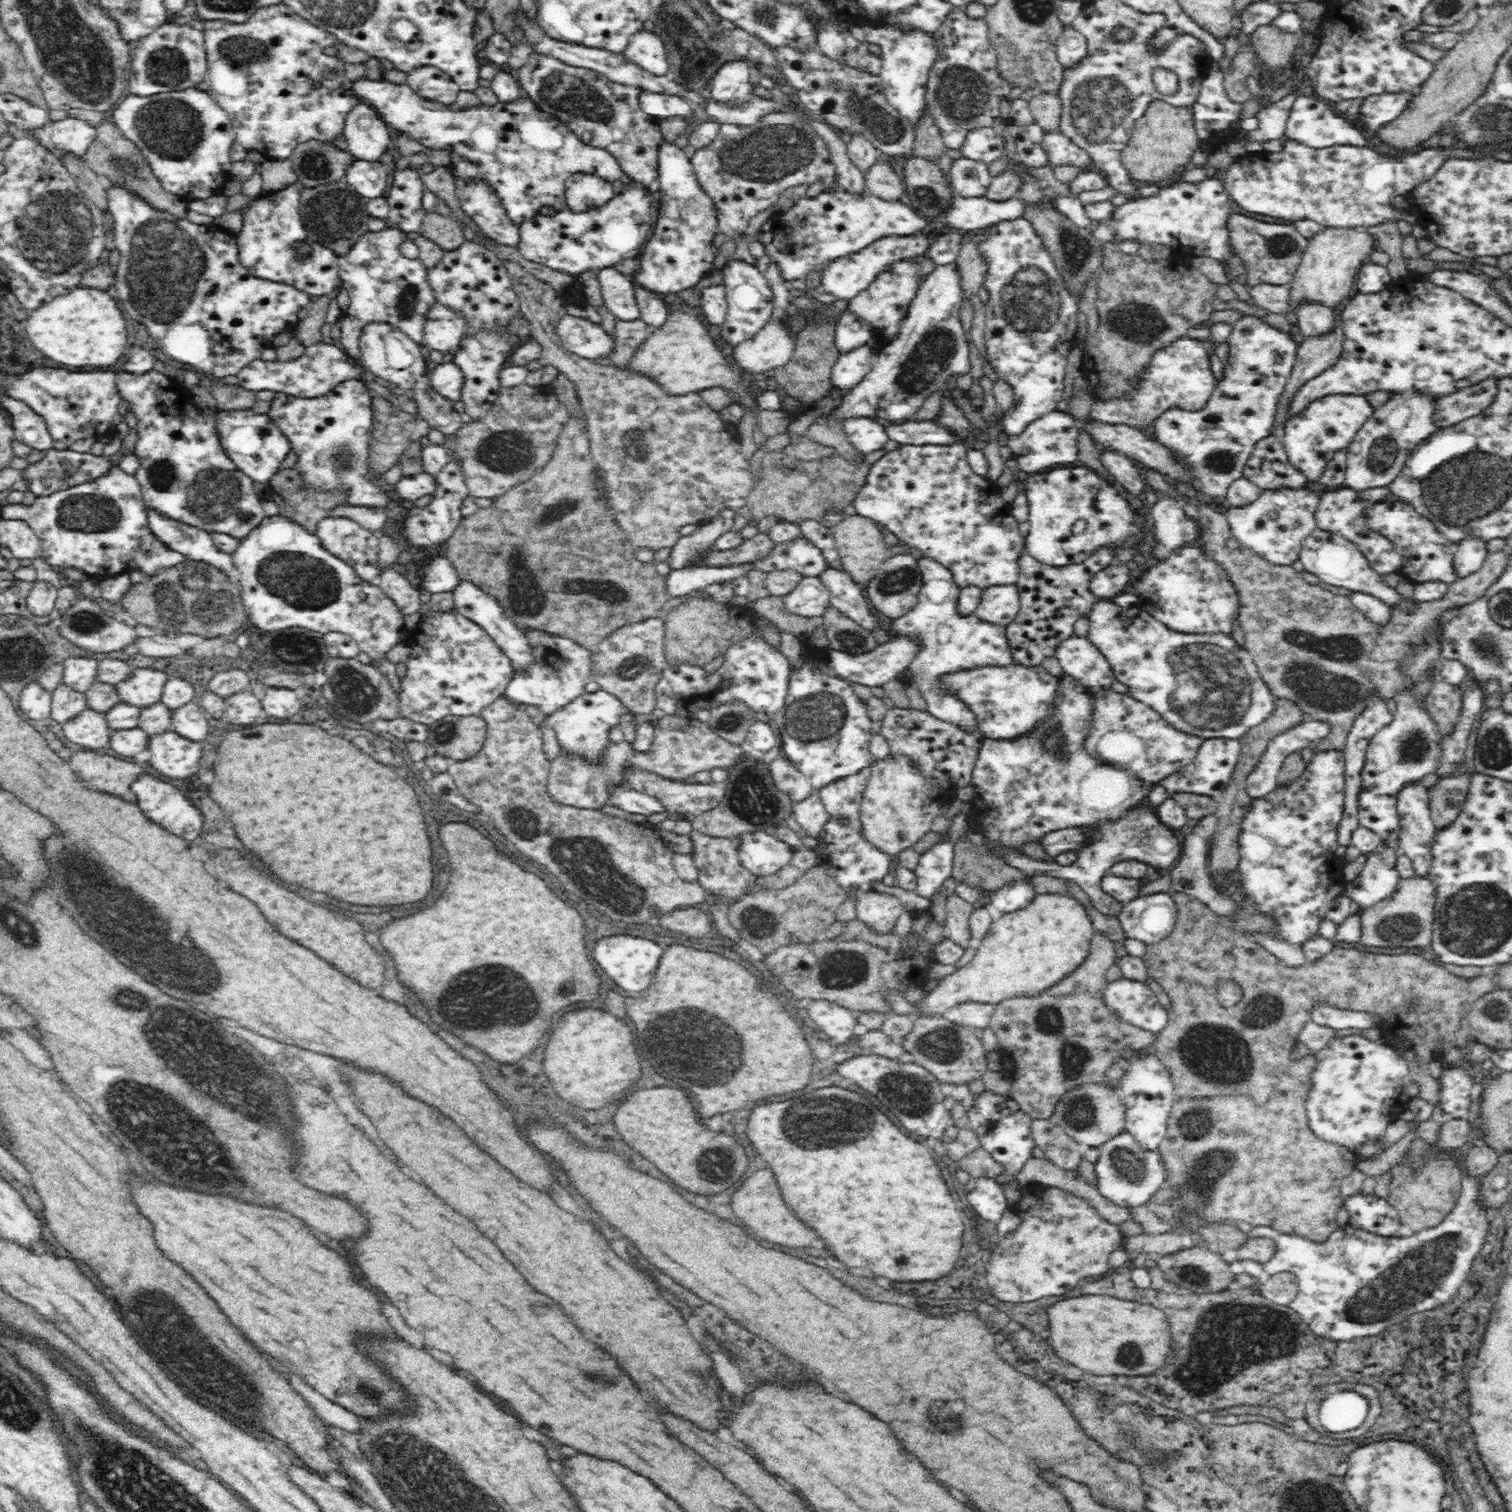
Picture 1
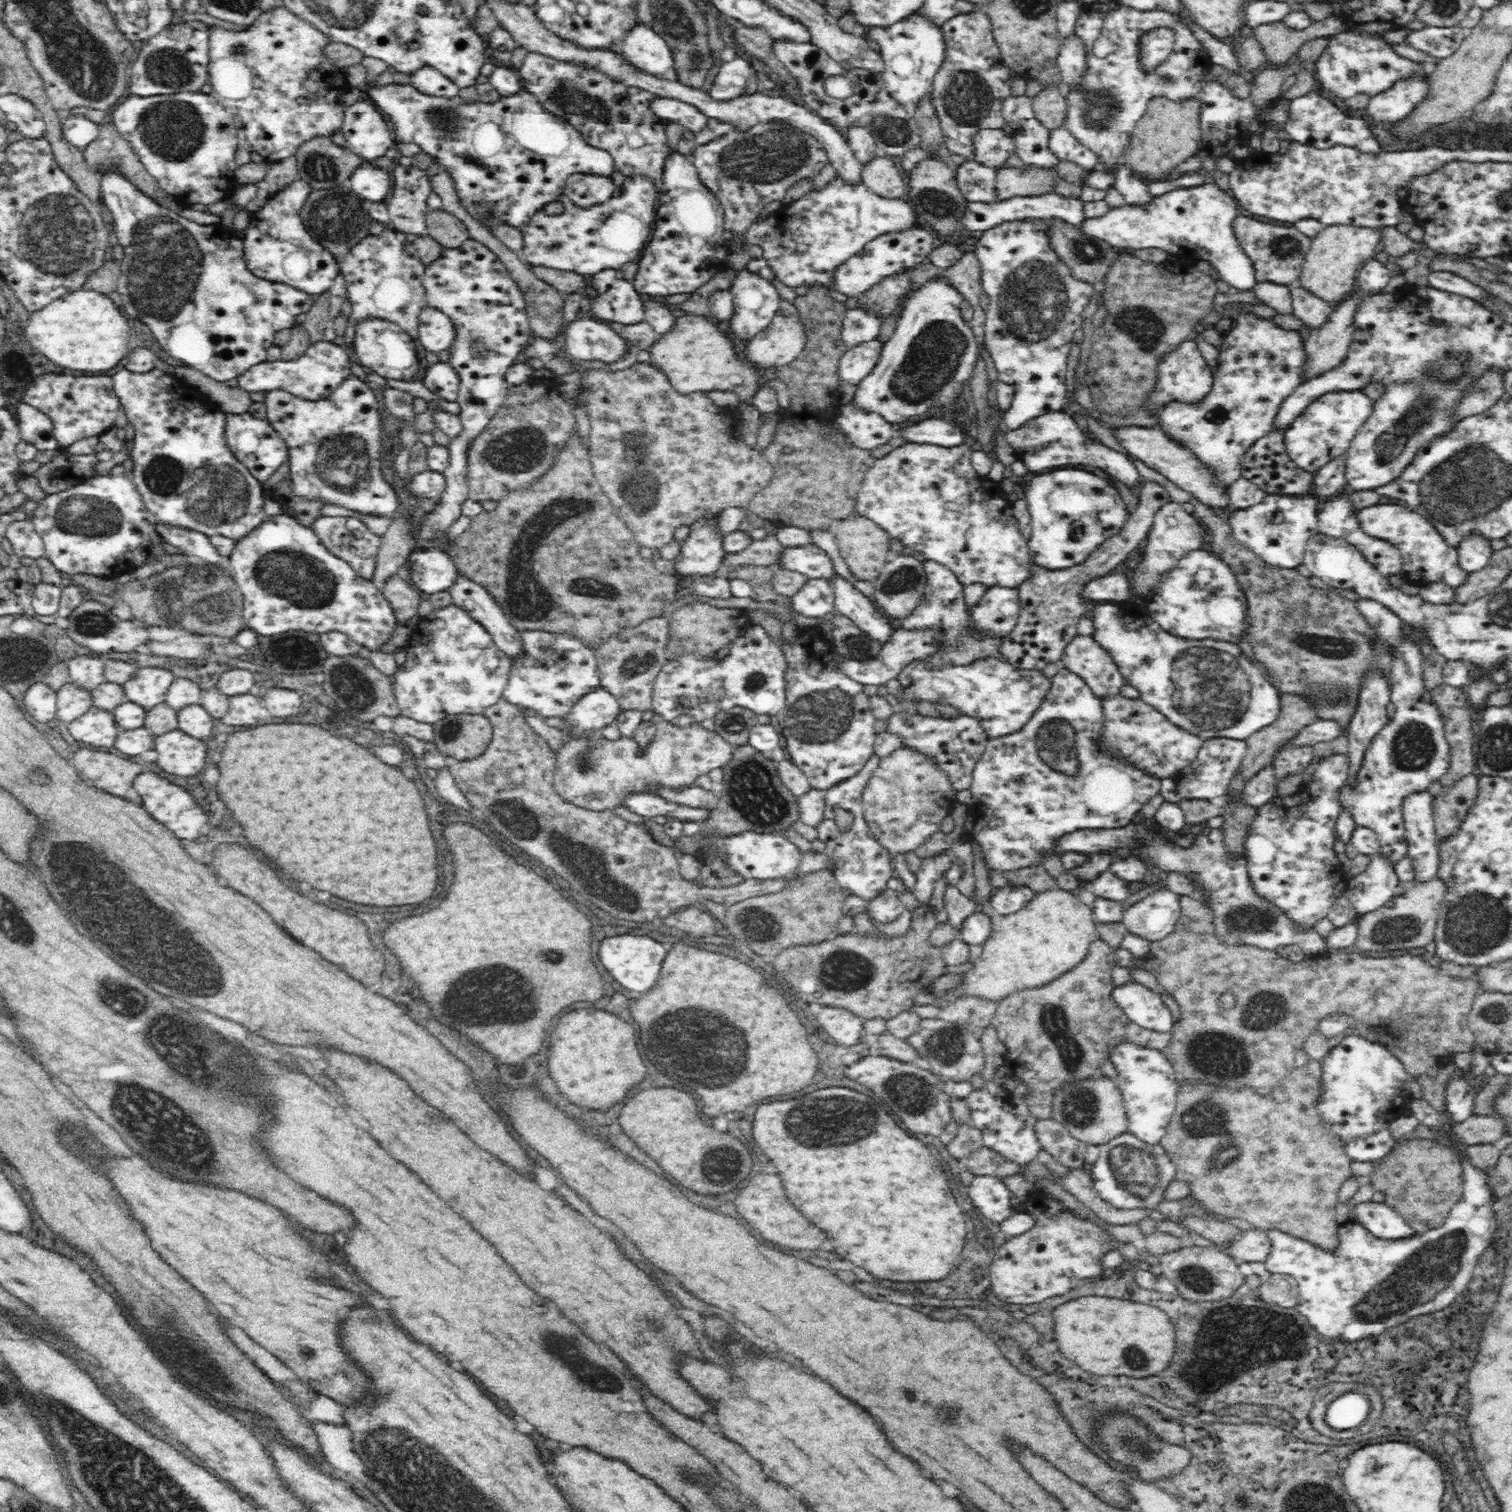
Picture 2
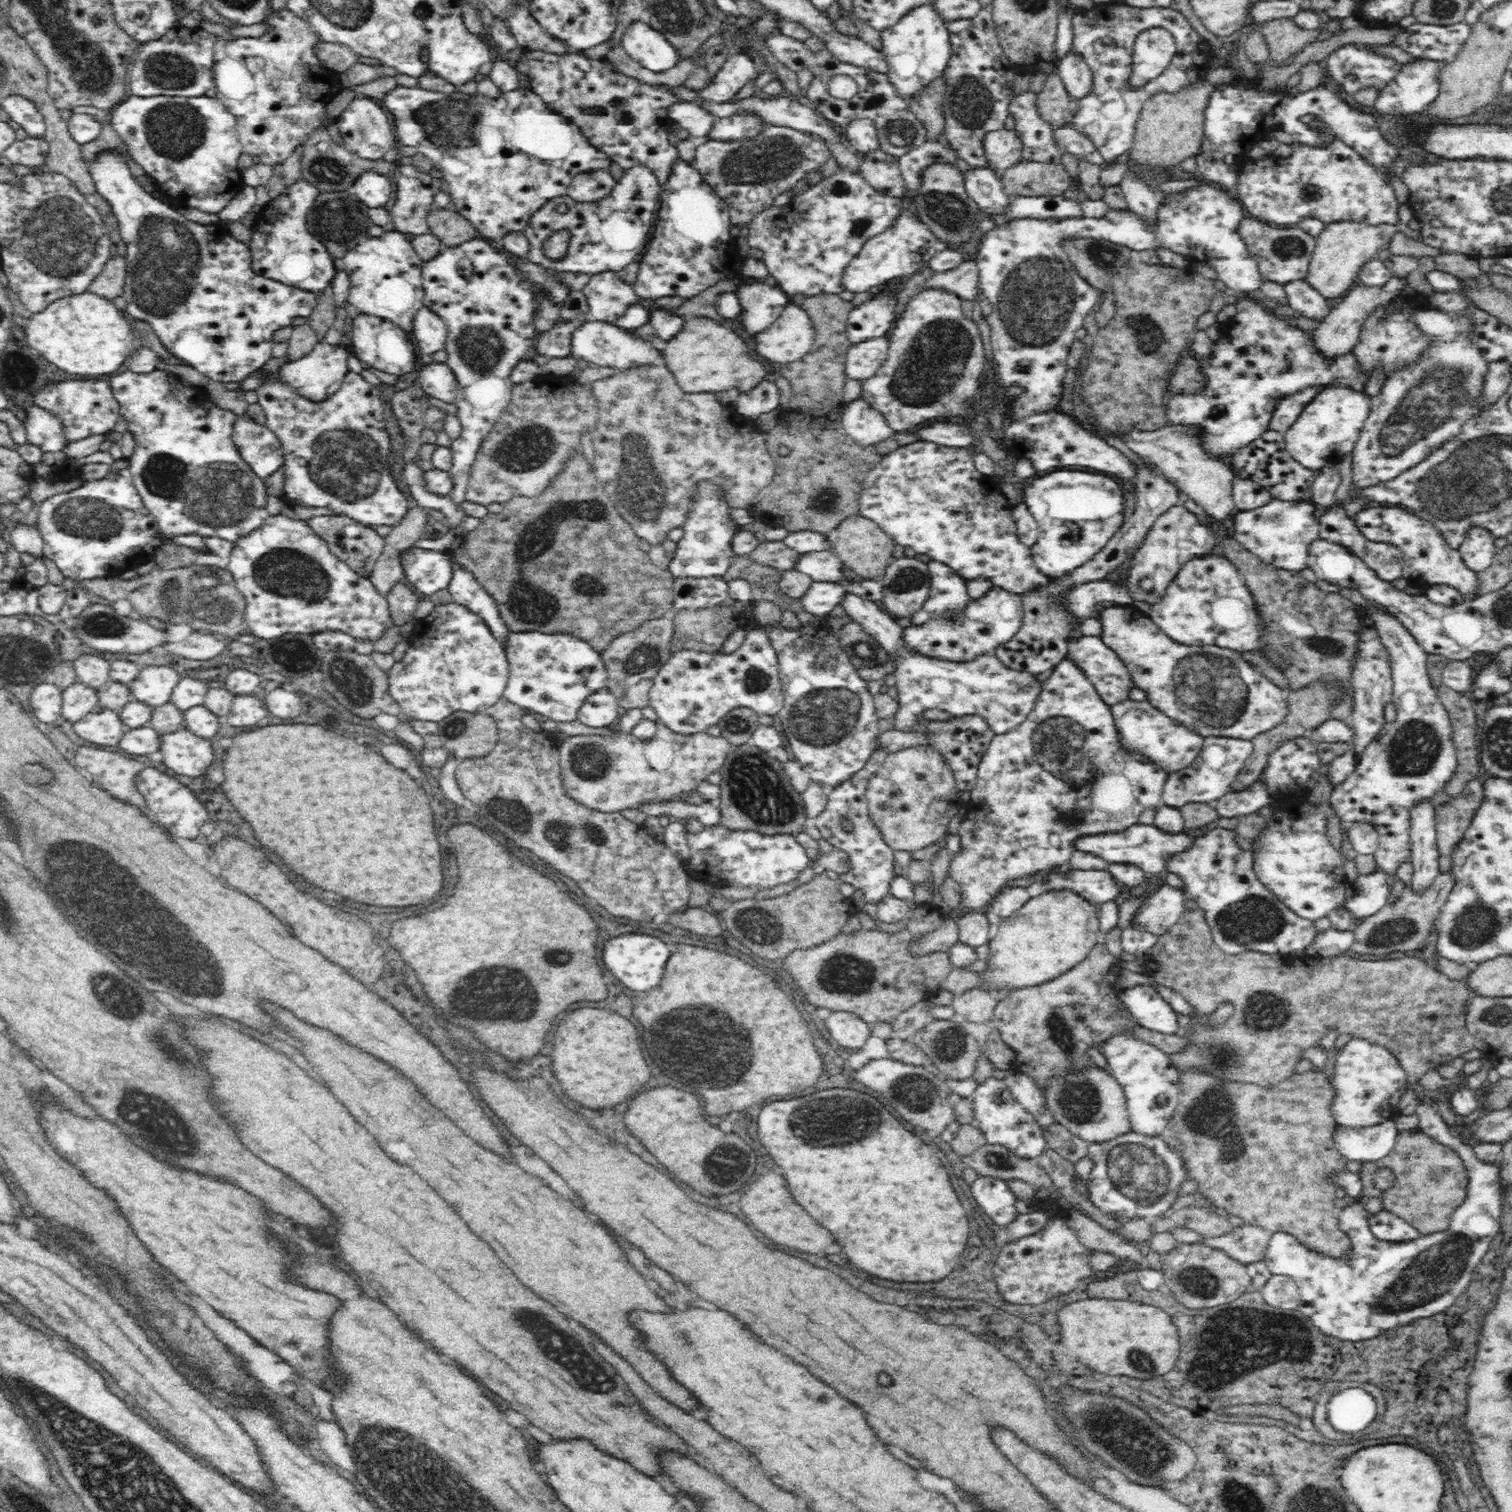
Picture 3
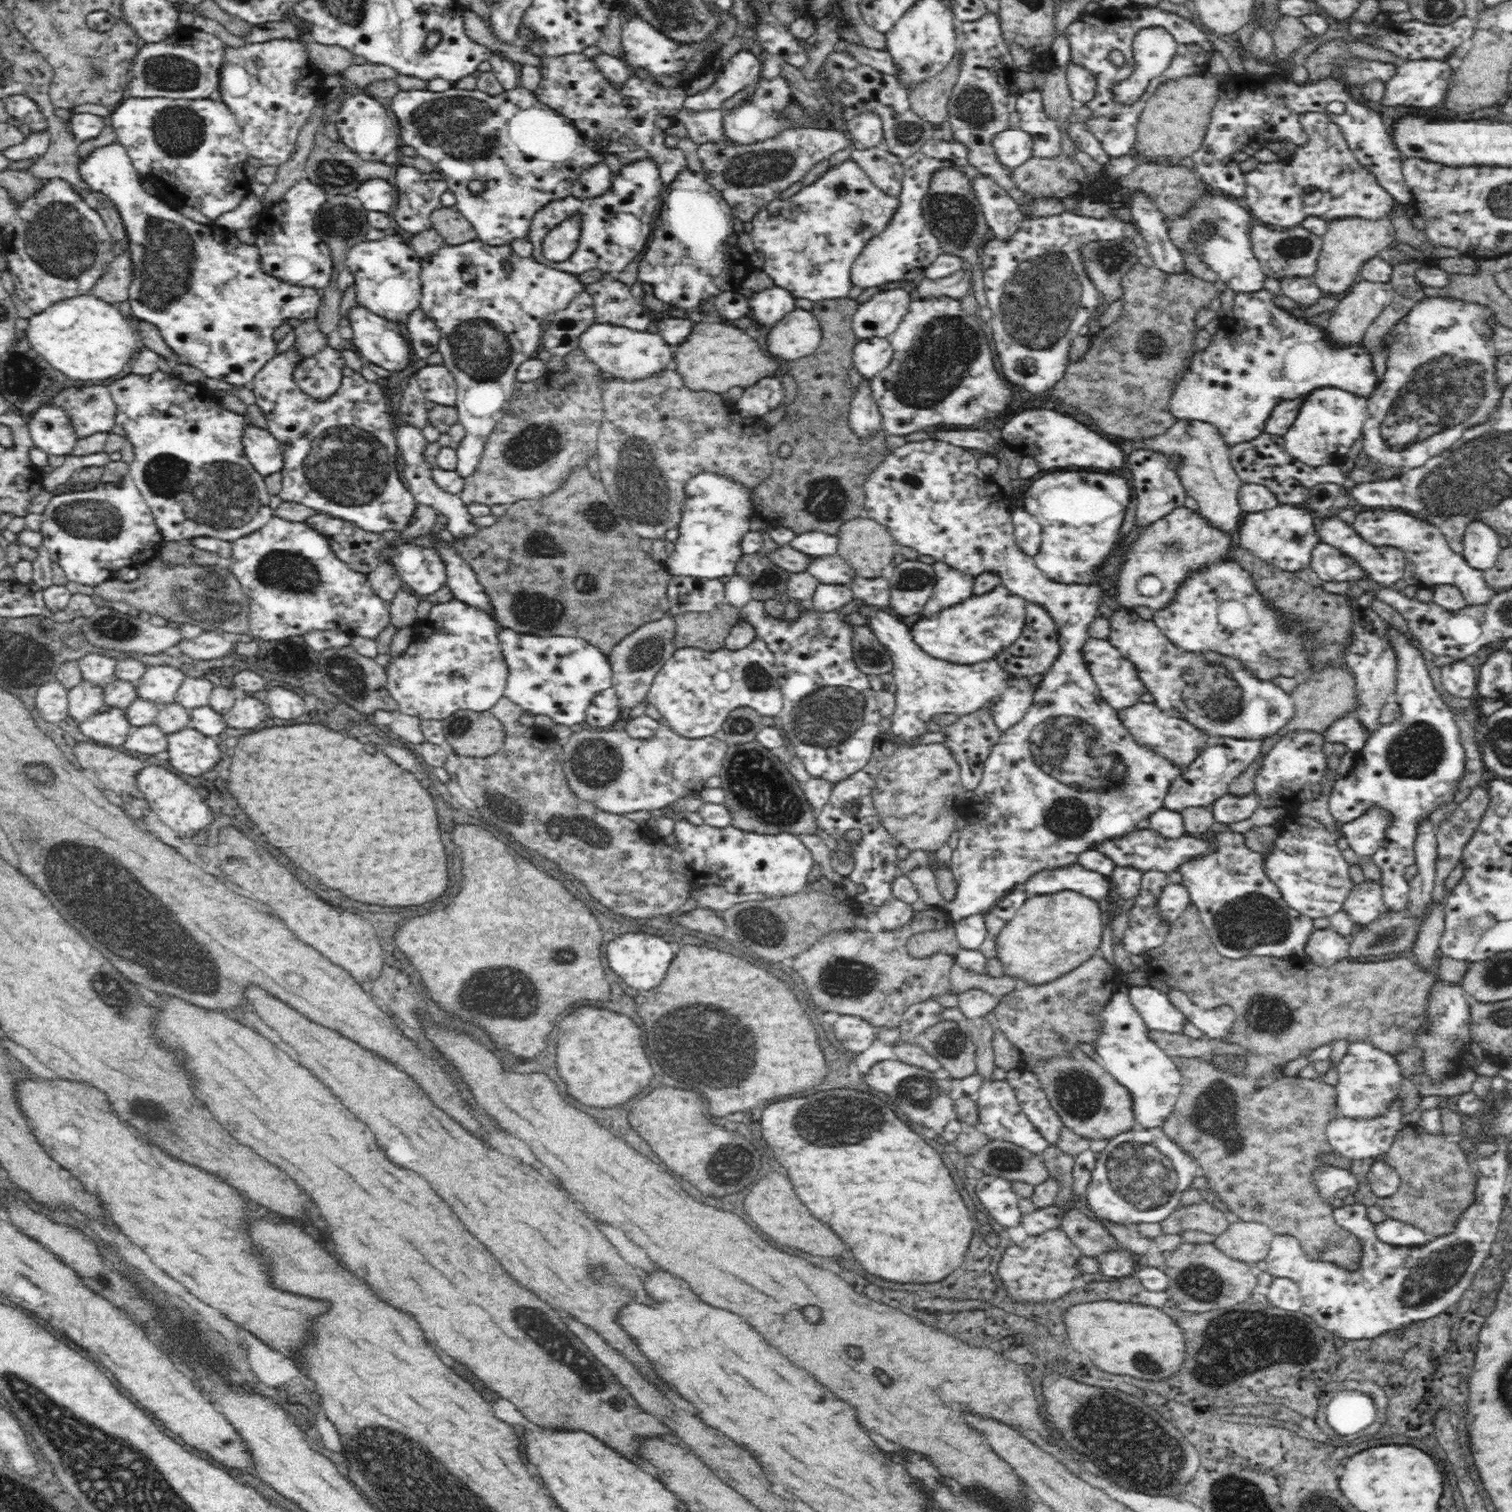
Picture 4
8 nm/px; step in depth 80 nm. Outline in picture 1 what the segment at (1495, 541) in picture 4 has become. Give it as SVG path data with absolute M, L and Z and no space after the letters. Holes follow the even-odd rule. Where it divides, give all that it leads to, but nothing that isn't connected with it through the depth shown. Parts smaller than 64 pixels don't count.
M1465 537L1462 539L1460 544L1457 544L1457 551L1454 554L1457 574L1460 577L1466 577L1483 568L1488 553L1484 539L1480 537Z

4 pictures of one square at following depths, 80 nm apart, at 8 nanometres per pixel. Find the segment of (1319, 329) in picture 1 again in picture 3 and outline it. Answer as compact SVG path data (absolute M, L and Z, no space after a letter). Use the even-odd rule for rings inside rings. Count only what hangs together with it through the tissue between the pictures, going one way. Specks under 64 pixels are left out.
M1306 279L1286 283L1284 286L1288 306L1290 306L1299 317L1314 318L1322 320L1331 311L1329 300L1313 288Z

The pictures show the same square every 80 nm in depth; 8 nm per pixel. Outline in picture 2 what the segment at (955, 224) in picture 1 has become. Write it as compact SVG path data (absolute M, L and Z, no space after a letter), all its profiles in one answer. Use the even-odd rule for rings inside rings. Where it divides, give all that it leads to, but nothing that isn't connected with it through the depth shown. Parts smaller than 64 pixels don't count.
M1048 193L1040 196L1017 196L1000 200L994 204L982 204L970 202L968 212L964 216L964 227L968 230L992 230L996 225L1003 222L1016 220L1040 219L1040 220L1061 220L1072 225L1080 224L1085 218L1083 213L1083 202L1080 198L1064 197L1056 193Z

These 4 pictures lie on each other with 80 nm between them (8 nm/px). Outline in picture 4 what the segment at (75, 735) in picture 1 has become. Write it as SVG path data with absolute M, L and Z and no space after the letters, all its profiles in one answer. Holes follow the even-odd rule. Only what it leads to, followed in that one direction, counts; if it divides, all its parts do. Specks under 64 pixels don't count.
M109 707L108 710L86 718L78 724L80 732L96 743L122 746L132 730L126 709Z

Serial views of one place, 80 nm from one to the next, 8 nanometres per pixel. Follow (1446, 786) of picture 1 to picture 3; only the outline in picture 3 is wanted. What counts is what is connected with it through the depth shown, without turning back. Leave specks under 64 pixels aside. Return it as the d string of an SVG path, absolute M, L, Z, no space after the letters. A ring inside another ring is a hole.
M1480 779L1469 783L1463 796L1450 800L1448 804L1435 806L1439 874L1450 873L1452 870L1452 856L1471 828L1472 820L1484 803L1484 798L1483 782Z

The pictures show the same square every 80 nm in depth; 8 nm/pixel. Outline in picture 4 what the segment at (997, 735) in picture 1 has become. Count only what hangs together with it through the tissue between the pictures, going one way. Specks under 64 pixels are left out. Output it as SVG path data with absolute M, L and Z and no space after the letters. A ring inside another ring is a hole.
M862 603L857 609L859 614L863 614L868 618L868 626L874 631L874 634L884 647L888 649L893 666L894 683L897 686L895 692L895 711L890 717L891 727L889 732L894 734L900 742L904 742L905 747L920 745L920 738L924 738L930 730L928 726L934 722L934 718L938 714L956 714L964 716L978 710L982 707L990 707L990 713L996 721L996 725L1004 732L1007 728L1014 726L1032 706L1034 686L1028 678L1018 678L1018 680L1010 680L1009 676L999 667L995 660L986 660L978 664L952 664L947 660L937 659L930 656L920 645L916 644L912 637L911 628L902 623L897 616L892 616L878 608Z

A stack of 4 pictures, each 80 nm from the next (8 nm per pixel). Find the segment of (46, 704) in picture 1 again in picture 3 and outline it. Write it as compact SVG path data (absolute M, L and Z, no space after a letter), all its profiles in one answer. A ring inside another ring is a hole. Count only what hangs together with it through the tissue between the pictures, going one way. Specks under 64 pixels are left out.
M52 682L36 685L30 694L30 708L38 720L56 722L62 716L62 688Z

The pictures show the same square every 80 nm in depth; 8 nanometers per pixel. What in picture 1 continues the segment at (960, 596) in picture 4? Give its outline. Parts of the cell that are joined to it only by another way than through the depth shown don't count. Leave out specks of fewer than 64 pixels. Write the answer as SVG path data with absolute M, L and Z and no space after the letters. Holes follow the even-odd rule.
M924 556L918 562L924 581L918 602L908 614L894 619L887 634L906 633L920 637L924 641L922 652L912 660L908 669L914 671L914 682L920 694L928 701L927 712L942 720L964 725L966 729L973 729L977 724L972 711L968 710L965 704L961 704L955 696L949 694L943 686L939 686L935 678L956 669L973 669L982 665L1010 665L1012 657L1005 628L992 626L974 616L960 613L958 600L961 588L956 584L953 574L935 560Z

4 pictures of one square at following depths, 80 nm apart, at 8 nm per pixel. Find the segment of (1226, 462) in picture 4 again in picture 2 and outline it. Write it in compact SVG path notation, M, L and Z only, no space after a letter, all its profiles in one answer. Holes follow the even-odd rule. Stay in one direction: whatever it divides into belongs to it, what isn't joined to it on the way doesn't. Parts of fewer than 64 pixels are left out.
M1127 427L1112 430L1112 434L1128 454L1137 457L1150 468L1157 470L1182 490L1190 492L1194 498L1200 500L1200 504L1204 504L1212 510L1225 510L1224 512L1230 506L1229 486L1220 480L1219 473L1216 472L1215 468L1200 460L1200 457L1188 445L1168 437L1168 433L1163 429L1159 427L1154 429Z

